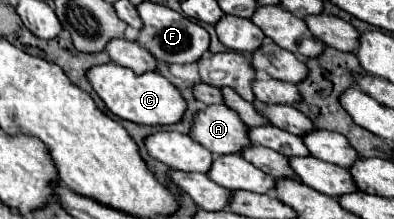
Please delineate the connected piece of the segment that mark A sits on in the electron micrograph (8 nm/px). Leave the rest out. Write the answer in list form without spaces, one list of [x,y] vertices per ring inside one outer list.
[[[209,106],[199,112],[195,116],[191,136],[217,156],[241,154],[253,144],[249,140],[249,128],[227,106]]]

